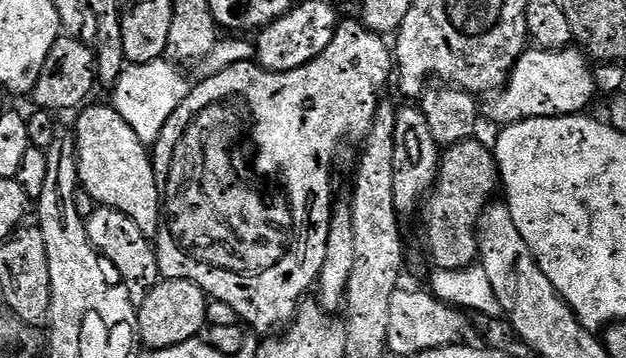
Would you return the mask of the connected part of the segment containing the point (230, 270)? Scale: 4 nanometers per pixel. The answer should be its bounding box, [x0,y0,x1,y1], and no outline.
[152,20,392,335]

